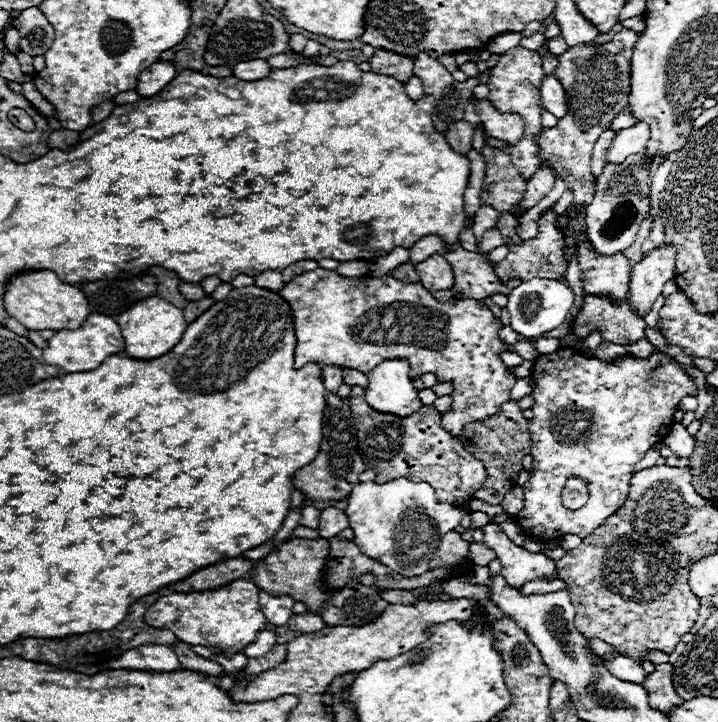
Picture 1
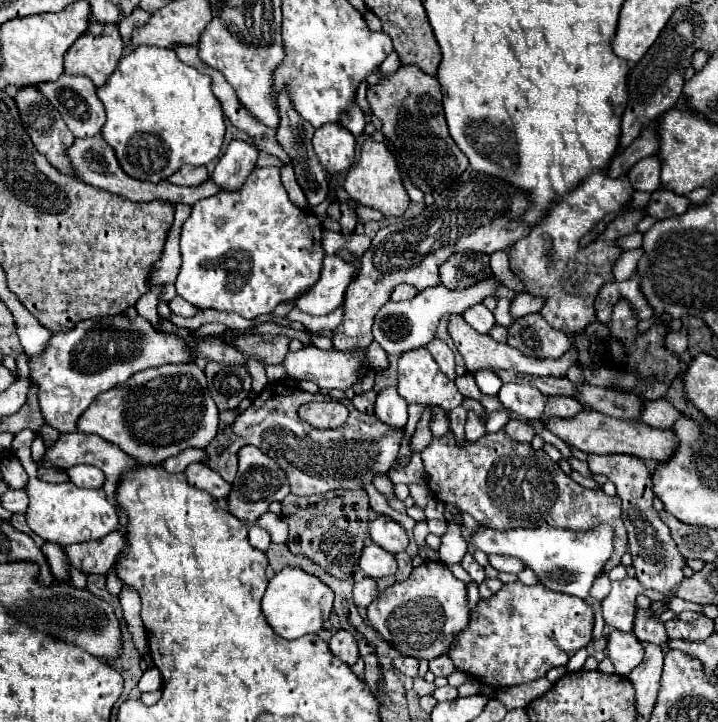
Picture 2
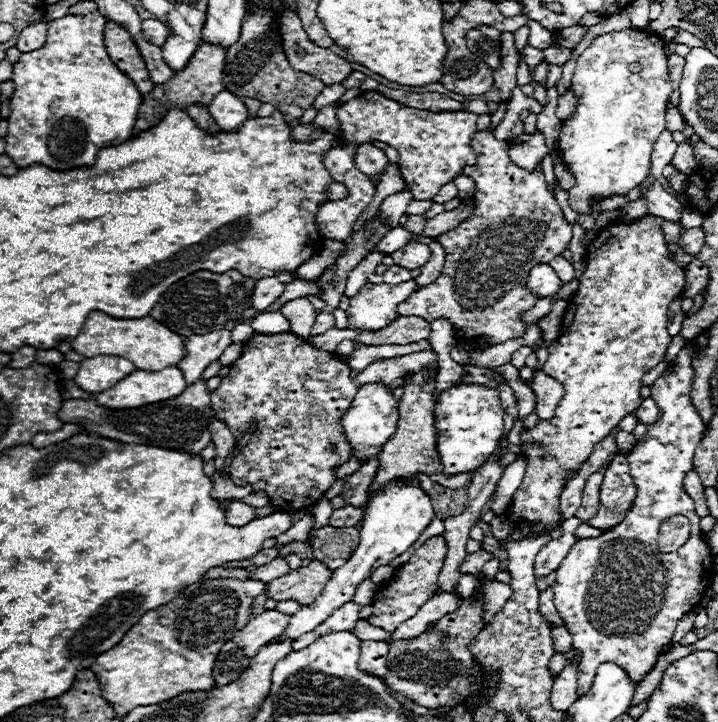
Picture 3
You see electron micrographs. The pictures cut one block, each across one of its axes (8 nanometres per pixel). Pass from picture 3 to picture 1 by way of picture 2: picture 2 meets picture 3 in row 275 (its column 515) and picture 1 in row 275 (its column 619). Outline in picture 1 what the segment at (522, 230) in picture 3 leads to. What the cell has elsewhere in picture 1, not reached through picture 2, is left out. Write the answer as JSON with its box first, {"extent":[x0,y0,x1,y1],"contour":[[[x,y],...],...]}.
{"extent":[496,208,568,280],"contour":[[[548,208],[540,220],[538,220],[538,236],[536,238],[530,238],[530,240],[524,240],[522,244],[516,244],[516,246],[508,246],[510,252],[508,256],[496,264],[496,274],[498,276],[504,276],[504,280],[510,280],[510,278],[520,278],[520,280],[528,280],[532,276],[548,276],[548,278],[564,278],[566,270],[568,270],[568,262],[564,258],[564,234],[560,232],[558,228],[558,222],[556,222],[558,214]]]}

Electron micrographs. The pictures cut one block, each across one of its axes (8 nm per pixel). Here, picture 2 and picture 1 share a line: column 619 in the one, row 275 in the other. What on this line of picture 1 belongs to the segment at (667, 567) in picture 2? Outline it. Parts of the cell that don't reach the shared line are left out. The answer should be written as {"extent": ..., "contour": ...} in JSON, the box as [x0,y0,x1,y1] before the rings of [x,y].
{"extent":[444,246,520,300],"contour":[[[460,246],[448,248],[444,252],[444,258],[454,268],[452,294],[456,298],[482,300],[494,292],[506,294],[520,284],[520,280],[510,280],[508,286],[504,286],[504,282],[500,282],[500,278],[494,274],[494,264],[488,258],[482,258],[476,252],[468,252]]]}

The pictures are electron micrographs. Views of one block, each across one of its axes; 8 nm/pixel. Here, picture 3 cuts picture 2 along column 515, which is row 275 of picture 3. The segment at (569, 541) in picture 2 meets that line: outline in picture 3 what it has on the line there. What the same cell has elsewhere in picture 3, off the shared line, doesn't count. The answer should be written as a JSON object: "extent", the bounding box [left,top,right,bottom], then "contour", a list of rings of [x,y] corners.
{"extent":[526,264,560,298],"contour":[[[536,264],[528,274],[526,286],[532,292],[536,292],[540,298],[544,298],[548,294],[554,294],[560,288],[560,278],[550,268],[550,264]]]}

